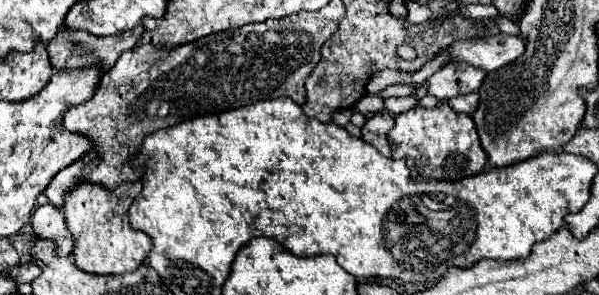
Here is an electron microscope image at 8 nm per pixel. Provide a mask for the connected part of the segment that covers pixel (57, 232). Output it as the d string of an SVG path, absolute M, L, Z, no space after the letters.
M50 203L38 207L34 217L32 217L32 227L34 227L34 233L38 237L56 241L58 255L72 253L72 233L68 231L62 209L58 209Z

